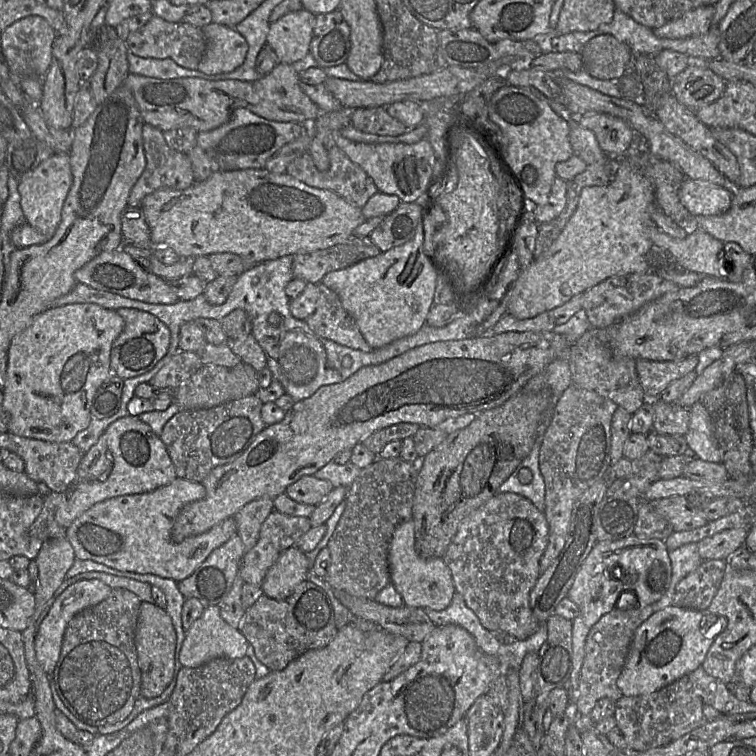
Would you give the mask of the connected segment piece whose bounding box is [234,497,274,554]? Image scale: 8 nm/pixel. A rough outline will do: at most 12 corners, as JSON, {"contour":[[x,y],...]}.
{"contour":[[270,497],[245,504],[234,516],[244,554],[255,546],[274,511]]}

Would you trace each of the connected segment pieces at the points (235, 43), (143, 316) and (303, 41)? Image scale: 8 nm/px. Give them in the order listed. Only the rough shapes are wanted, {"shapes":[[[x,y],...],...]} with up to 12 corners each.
{"shapes":[[[202,27],[198,71],[224,74],[244,63],[248,43],[235,28]],[[116,310],[125,326],[111,375],[142,375],[166,355],[170,330],[156,316]],[[302,9],[270,24],[280,64],[309,54],[316,15]]]}

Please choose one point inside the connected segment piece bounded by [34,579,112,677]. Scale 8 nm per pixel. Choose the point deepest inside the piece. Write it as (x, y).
(82, 594)

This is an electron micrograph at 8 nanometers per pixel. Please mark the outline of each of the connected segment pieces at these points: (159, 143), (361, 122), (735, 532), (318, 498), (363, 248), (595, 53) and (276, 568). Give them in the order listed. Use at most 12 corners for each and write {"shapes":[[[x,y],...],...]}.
{"shapes":[[[144,123],[146,166],[128,205],[162,188],[195,182],[188,155],[171,148],[161,130]],[[384,107],[353,110],[364,133],[399,136],[408,128]],[[749,527],[727,529],[698,543],[703,561],[728,558]],[[306,475],[286,494],[318,506],[333,489],[330,481]],[[369,236],[295,254],[292,274],[318,284],[327,273],[380,253]],[[611,34],[590,39],[586,71],[619,80],[631,68],[630,47]],[[292,546],[268,570],[261,588],[285,600],[308,580],[307,555]]]}

